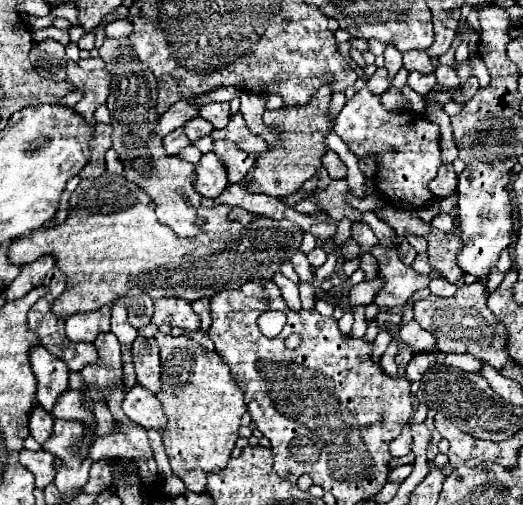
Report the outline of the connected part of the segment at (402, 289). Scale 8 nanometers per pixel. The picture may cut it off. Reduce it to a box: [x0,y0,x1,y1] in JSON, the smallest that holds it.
[370,244,430,308]

